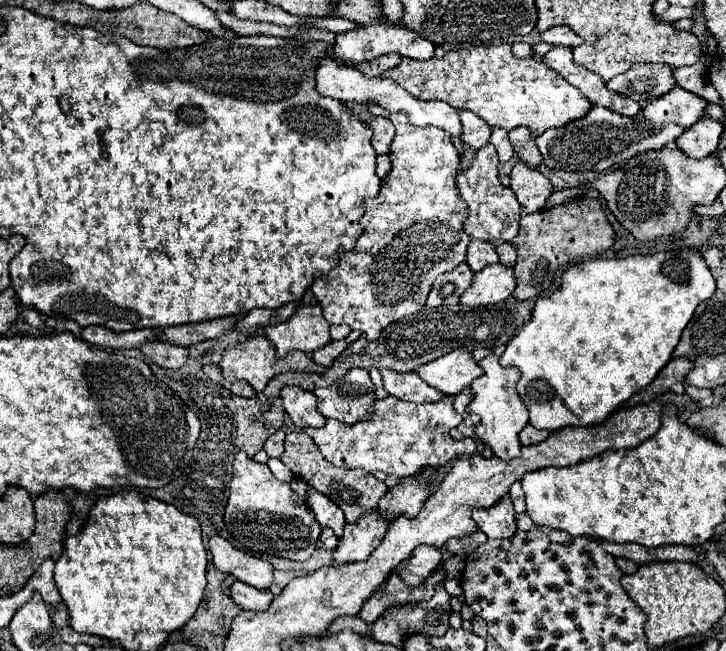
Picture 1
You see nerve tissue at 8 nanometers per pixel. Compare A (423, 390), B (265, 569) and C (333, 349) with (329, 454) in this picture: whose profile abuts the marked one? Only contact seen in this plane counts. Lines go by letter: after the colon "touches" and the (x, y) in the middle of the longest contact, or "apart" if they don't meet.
A: touches (415, 402)
B: apart
C: apart

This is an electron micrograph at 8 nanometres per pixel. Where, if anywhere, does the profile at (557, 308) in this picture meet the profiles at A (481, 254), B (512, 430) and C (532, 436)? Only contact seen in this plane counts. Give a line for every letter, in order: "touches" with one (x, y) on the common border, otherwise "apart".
A: apart
B: touches (516, 385)
C: touches (538, 428)

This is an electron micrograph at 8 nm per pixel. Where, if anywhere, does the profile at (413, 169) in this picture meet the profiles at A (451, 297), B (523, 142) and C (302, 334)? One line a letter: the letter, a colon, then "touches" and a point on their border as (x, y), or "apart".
A: touches (438, 276)
B: apart
C: touches (323, 315)

